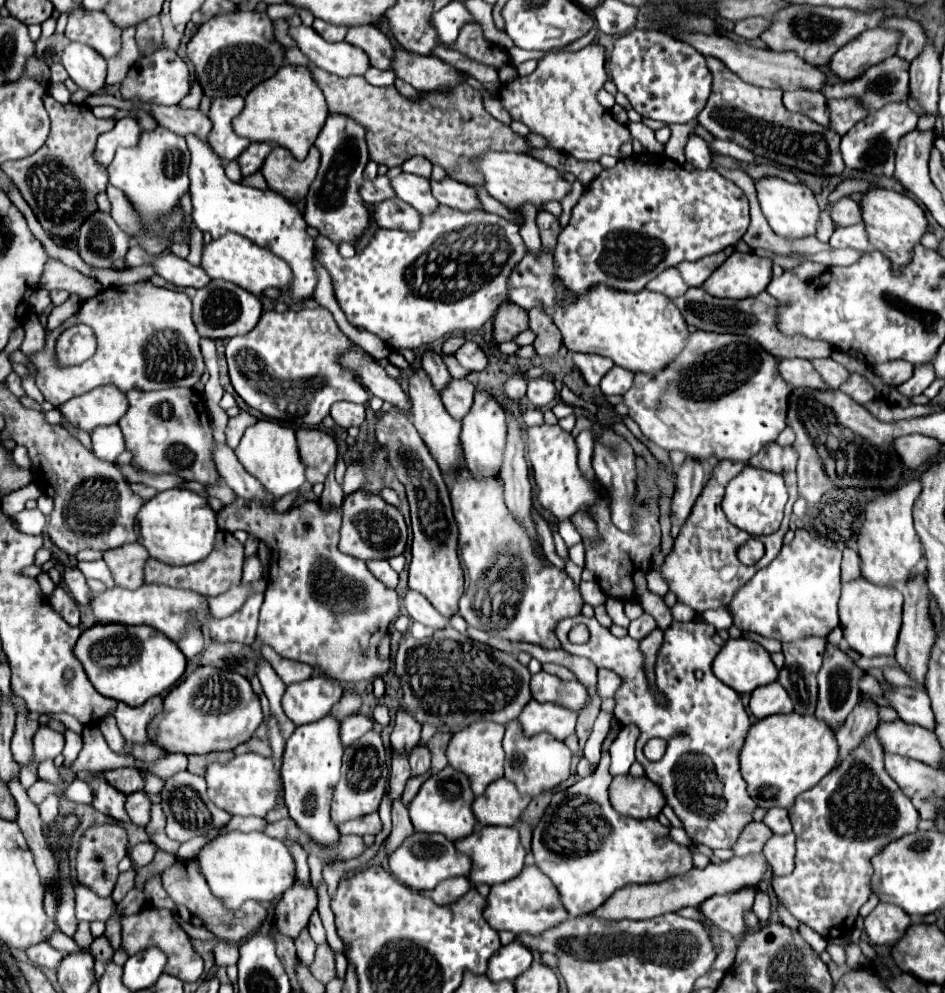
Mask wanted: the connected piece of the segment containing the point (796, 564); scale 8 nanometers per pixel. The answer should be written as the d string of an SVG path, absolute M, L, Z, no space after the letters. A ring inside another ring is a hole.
M798 530L792 544L782 546L772 564L758 570L756 576L734 594L728 606L734 626L778 642L792 642L804 636L826 638L840 624L840 558L842 552L838 548L828 548L806 530Z

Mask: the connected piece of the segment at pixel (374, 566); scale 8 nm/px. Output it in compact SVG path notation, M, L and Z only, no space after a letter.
M368 560L366 566L368 566L368 570L370 570L384 586L396 588L396 584L398 584L398 574L390 568L388 560Z

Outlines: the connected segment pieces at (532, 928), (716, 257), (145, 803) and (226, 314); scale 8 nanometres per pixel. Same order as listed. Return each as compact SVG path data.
M528 864L520 876L490 888L490 894L486 898L484 918L494 930L498 932L510 930L518 936L520 932L540 934L546 928L552 928L552 924L568 918L568 912L564 912L556 896L556 888L552 888L552 882L548 880L548 876L544 876L534 864Z
M716 252L712 256L704 256L696 262L680 262L676 268L682 276L682 280L688 284L688 286L702 286L708 276L726 260L726 254L724 252Z
M144 790L140 792L132 792L126 800L126 808L128 808L128 816L134 824L138 826L146 826L150 822L150 808L152 802L148 798L148 794Z
M212 280L208 286L196 290L196 288L178 288L192 300L192 320L198 328L198 334L202 338L232 338L236 334L250 332L260 316L262 316L262 300L260 296L232 284L226 280Z

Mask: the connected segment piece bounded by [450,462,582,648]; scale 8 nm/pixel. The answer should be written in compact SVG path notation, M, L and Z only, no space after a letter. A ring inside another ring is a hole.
M462 462L460 464L460 472L458 472L458 478L456 482L452 484L452 490L450 490L450 498L452 498L452 508L454 508L454 518L458 522L458 530L460 530L460 536L458 536L458 542L460 542L460 560L462 560L462 566L464 566L464 576L466 576L466 590L464 590L464 596L460 598L460 616L468 622L468 626L474 626L478 630L484 630L492 636L500 636L500 638L508 638L508 640L524 640L524 642L532 642L532 644L538 644L538 646L544 646L544 648L560 648L560 640L556 638L556 626L562 618L568 618L568 616L576 616L580 614L582 610L582 596L578 592L578 588L574 586L572 578L564 572L564 570L558 570L556 566L548 564L548 568L544 568L544 564L540 564L540 558L536 556L536 552L532 552L532 544L528 544L528 534L524 532L524 528L520 528L520 524L516 524L516 520L512 520L512 514L508 512L506 504L504 504L504 496L502 496L502 484L500 480L476 480L470 476L466 464Z

